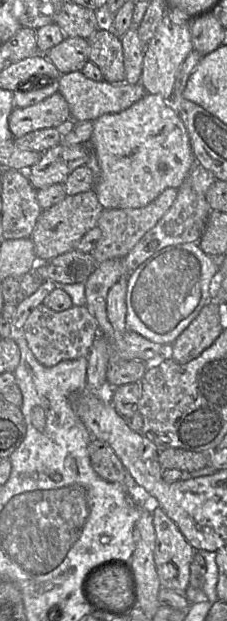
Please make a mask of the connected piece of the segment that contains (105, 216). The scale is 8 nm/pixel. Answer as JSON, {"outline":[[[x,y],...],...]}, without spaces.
{"outline":[[[166,188],[152,202],[141,208],[104,208],[97,221],[97,227],[101,230],[101,237],[89,253],[98,264],[109,259],[124,258],[142,236],[153,228],[171,207],[176,195],[177,189]]]}

